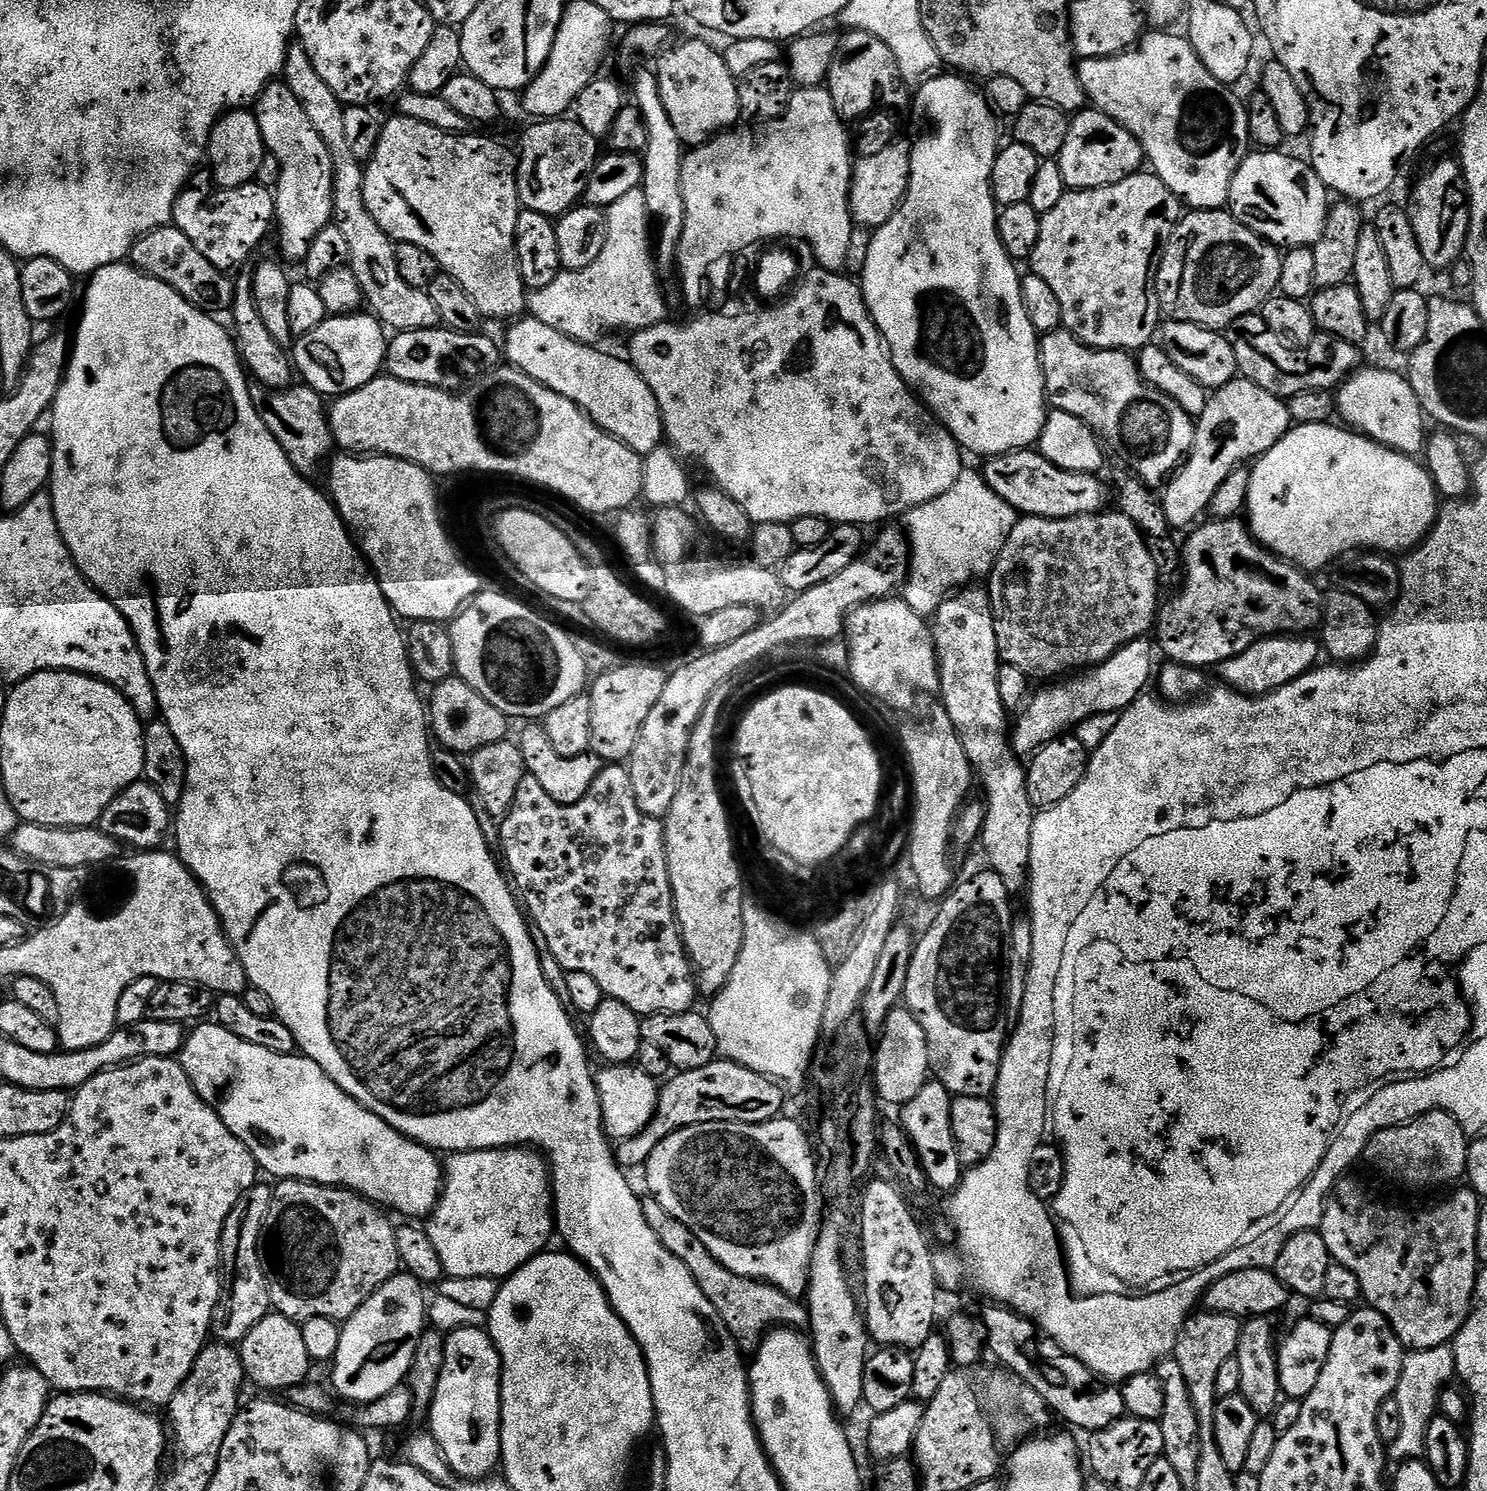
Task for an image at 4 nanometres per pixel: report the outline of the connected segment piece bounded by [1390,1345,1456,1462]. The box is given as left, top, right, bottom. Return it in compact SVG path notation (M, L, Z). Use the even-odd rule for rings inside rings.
M1444 1345L1430 1350L1409 1351L1404 1357L1402 1374L1394 1398L1402 1410L1402 1431L1390 1445L1390 1456L1396 1462L1420 1460L1424 1456L1425 1438L1430 1422L1438 1414L1440 1395L1453 1381L1456 1373L1456 1353L1453 1347Z

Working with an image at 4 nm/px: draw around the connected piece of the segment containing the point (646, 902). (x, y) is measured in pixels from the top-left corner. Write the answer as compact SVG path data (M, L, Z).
M605 765L596 779L596 800L592 800L592 796L589 794L585 795L588 800L581 798L574 804L559 804L554 802L554 798L550 798L550 794L546 794L542 790L542 786L538 786L538 781L535 778L527 774L524 775L522 786L518 786L518 794L512 811L500 822L498 844L499 847L504 847L505 861L503 860L503 863L506 865L507 875L518 893L535 931L540 932L542 938L546 938L550 954L554 954L554 958L558 958L558 962L563 966L565 973L590 974L590 978L594 978L594 982L598 982L598 986L602 986L607 999L617 1000L626 1006L630 1006L630 1010L634 1010L636 1015L641 1018L654 1014L693 1011L695 1004L692 1003L695 1002L696 996L698 997L698 981L692 971L692 963L688 961L688 952L684 949L684 940L680 937L680 923L676 921L676 907L674 906L670 874L666 862L663 823L657 817L646 815L637 806L634 798L634 784L630 780L630 774L625 765Z

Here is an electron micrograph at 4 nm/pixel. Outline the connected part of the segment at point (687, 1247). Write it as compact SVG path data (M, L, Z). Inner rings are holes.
M654 1198L645 1199L643 1206L646 1222L650 1222L650 1230L654 1230L654 1234L658 1234L658 1242L662 1242L662 1246L666 1246L666 1250L670 1250L670 1254L674 1254L674 1258L678 1258L678 1262L682 1262L686 1270L690 1270L702 1294L706 1294L710 1306L718 1310L722 1322L736 1340L741 1353L755 1353L769 1330L804 1330L809 1327L808 1309L797 1297L787 1296L765 1280L751 1280L726 1270L726 1266L722 1266L722 1262L718 1262L714 1254L710 1254L710 1250L702 1246L695 1234L682 1222L675 1220Z

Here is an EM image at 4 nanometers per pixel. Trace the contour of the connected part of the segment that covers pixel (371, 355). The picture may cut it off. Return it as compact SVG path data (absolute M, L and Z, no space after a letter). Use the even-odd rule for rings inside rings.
M329 315L328 319L322 322L319 331L320 340L311 341L312 372L316 375L314 387L317 392L328 398L345 396L347 392L358 390L366 386L366 382L381 375L386 364L386 329L375 316Z

